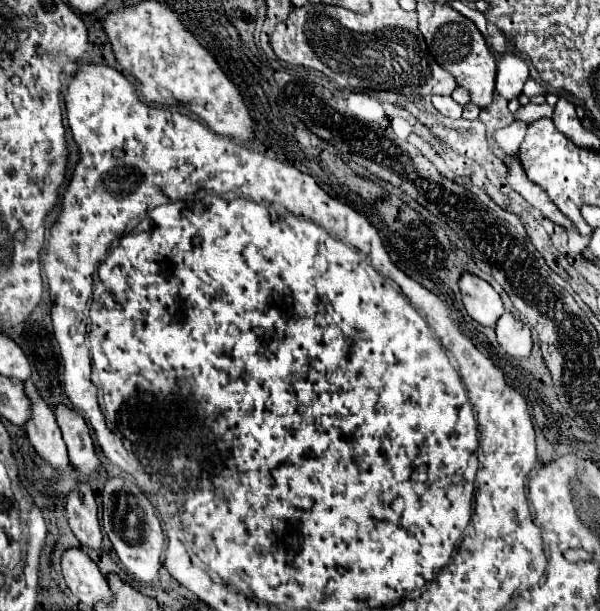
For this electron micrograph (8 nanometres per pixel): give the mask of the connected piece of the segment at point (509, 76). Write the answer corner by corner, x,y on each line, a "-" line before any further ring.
501,55
497,63
497,83
495,91
505,101
513,101
521,95
523,83
529,77
527,63
517,55

